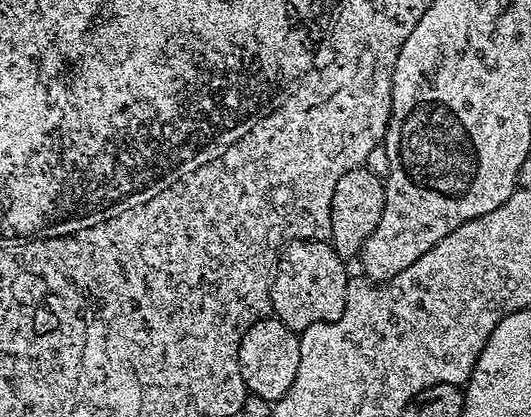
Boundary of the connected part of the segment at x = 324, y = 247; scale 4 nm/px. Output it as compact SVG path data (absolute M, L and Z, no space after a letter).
M324 240L289 242L278 255L272 280L272 314L286 328L302 331L310 324L333 322L342 316L350 274L344 271L345 259L339 258Z

